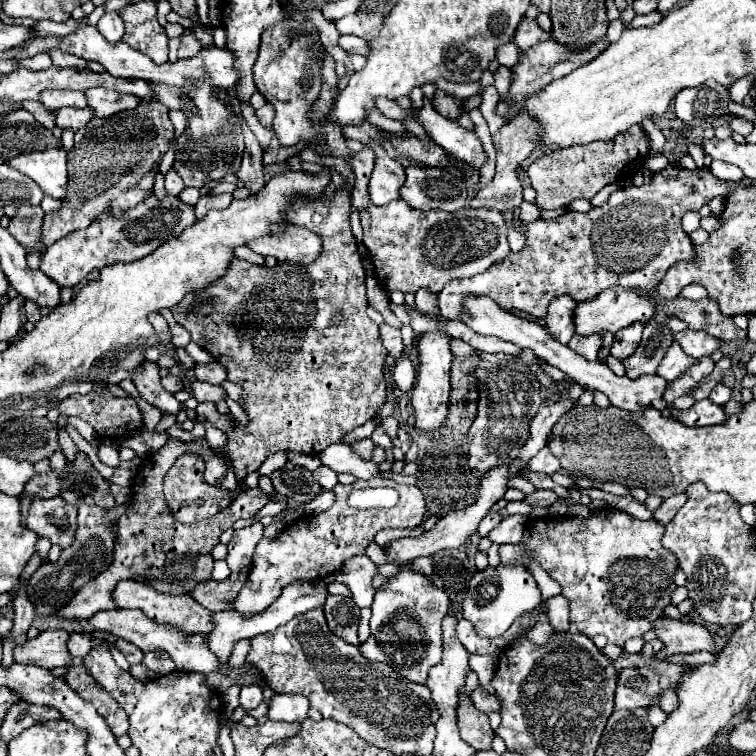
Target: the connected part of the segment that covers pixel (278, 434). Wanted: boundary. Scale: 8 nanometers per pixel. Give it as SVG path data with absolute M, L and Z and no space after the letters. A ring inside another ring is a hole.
M336 192L336 196L332 200L296 200L296 204L292 204L292 208L288 210L288 222L304 226L304 228L308 228L308 230L322 236L322 254L316 258L316 262L310 264L310 266L298 266L298 264L284 262L284 264L276 264L274 268L264 268L264 266L250 264L246 260L236 260L236 264L232 264L232 268L228 270L224 280L218 280L216 284L212 284L204 292L204 296L214 298L214 310L212 310L210 316L196 320L198 322L198 336L202 338L196 344L200 348L208 350L212 354L212 358L218 360L222 366L226 366L228 380L242 386L244 400L246 400L242 408L250 418L250 424L246 428L236 426L232 432L228 432L228 444L226 444L226 448L222 448L222 452L232 458L234 468L236 468L236 476L238 476L240 482L248 472L256 472L268 454L274 454L274 452L280 452L280 450L298 450L298 452L310 454L310 456L320 454L326 446L330 446L334 442L342 442L344 434L348 434L354 428L362 426L364 422L372 420L382 410L382 406L386 404L386 382L384 382L384 376L382 376L382 364L384 364L384 358L386 358L388 352L382 346L382 340L380 340L380 334L378 334L378 324L372 322L366 314L366 308L368 308L366 284L364 284L366 276L364 276L360 254L356 250L356 242L354 242L354 234L350 230L348 216L350 216L350 198L348 198L346 192ZM336 314L344 318L340 326L334 326L330 322L330 318L336 316Z

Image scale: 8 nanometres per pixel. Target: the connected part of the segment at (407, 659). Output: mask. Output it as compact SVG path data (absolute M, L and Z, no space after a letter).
M408 568L384 590L376 590L372 602L370 636L358 648L362 656L372 662L386 662L404 670L404 678L426 684L428 668L440 664L442 654L442 628L440 622L448 614L450 600L444 590L432 586L422 574L410 572Z

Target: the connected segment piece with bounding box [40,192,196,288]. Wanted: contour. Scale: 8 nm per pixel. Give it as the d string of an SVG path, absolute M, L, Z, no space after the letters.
M154 192L148 194L148 200L136 204L136 208L128 208L124 216L116 218L112 212L104 216L104 220L96 220L86 230L70 232L68 236L60 238L52 246L46 248L42 254L42 272L52 278L60 286L76 286L82 282L92 270L100 270L108 264L116 262L132 262L140 260L140 256L148 256L168 240L168 236L178 236L188 224L194 224L194 206L182 202L178 196L164 196L162 200L156 198Z

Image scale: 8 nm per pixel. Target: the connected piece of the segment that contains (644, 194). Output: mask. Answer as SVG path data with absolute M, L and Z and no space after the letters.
M670 162L664 170L656 172L652 176L652 182L646 186L628 186L618 188L610 194L608 202L592 208L590 212L566 212L552 220L538 218L532 224L524 224L526 228L526 246L518 254L508 254L504 260L492 264L486 272L480 276L454 280L438 294L438 306L440 314L456 320L460 314L460 304L466 294L476 296L490 296L500 304L504 310L522 310L536 318L542 318L546 312L546 306L554 296L570 294L574 300L592 300L602 290L610 286L624 286L624 288L640 288L644 292L652 292L652 288L664 278L664 272L680 260L692 260L694 250L688 234L680 226L680 218L688 210L700 210L704 204L708 204L716 196L724 196L734 186L748 184L748 180L730 182L730 180L718 180L710 170L686 170L678 162Z

